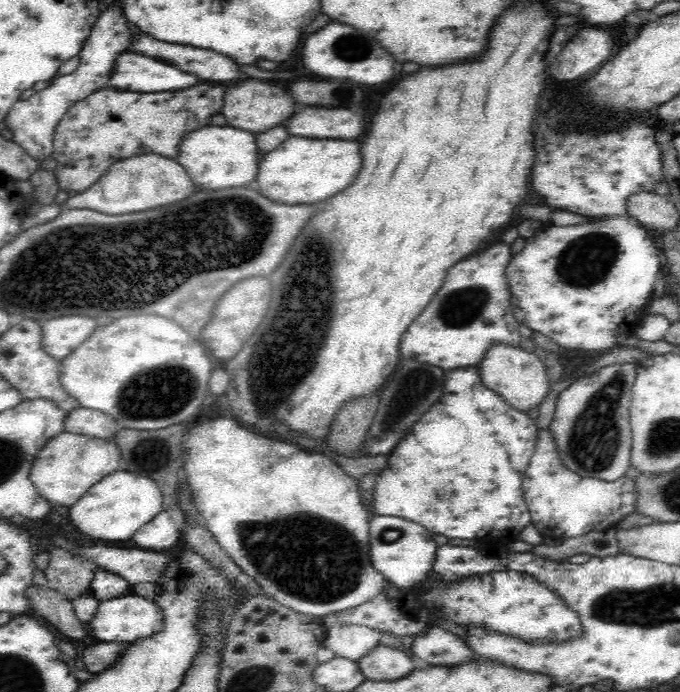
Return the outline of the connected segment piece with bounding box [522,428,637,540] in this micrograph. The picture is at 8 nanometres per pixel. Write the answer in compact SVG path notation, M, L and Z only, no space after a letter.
M539 429L536 450L524 474L522 490L531 514L531 523L546 540L576 538L589 532L602 532L623 520L635 509L635 481L626 474L614 482L582 477L566 468L560 459L550 429Z

